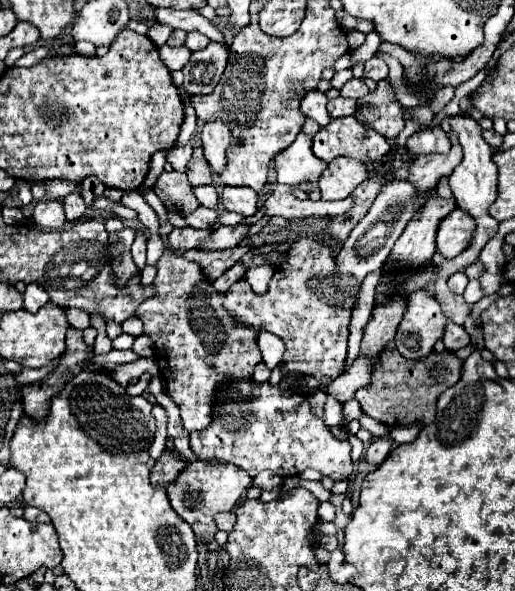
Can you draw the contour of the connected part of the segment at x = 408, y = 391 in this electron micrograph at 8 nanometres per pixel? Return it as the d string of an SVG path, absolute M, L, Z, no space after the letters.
M385 349L379 367L375 369L373 383L369 387L363 387L359 393L355 393L355 399L361 403L361 409L365 415L381 421L383 425L395 427L395 425L409 425L415 421L421 421L423 425L429 425L435 421L437 413L437 399L439 395L455 385L461 379L461 361L455 357L455 353L431 353L423 359L405 359L399 355L399 351Z

